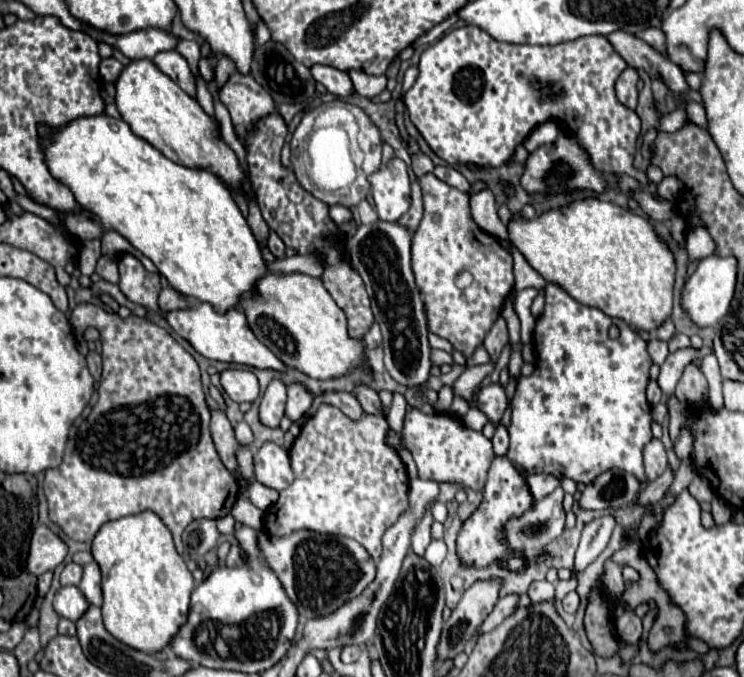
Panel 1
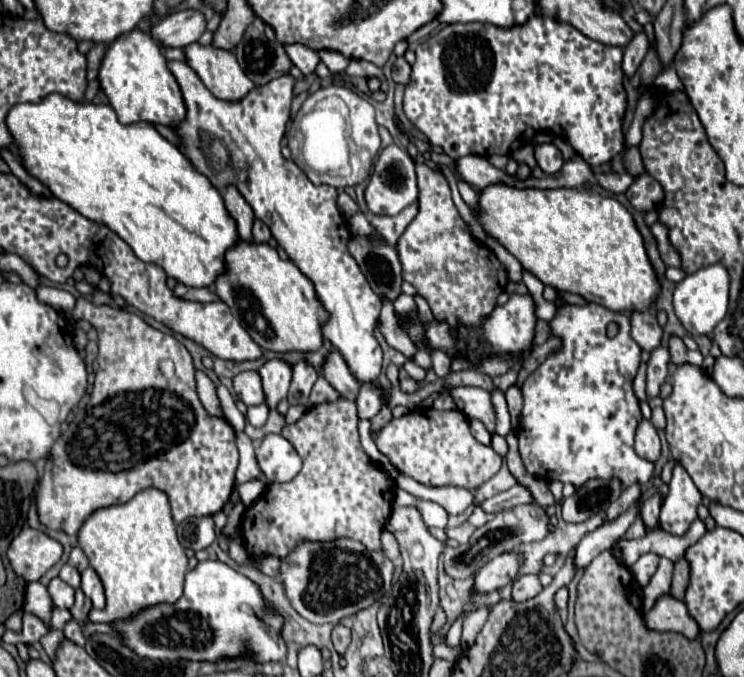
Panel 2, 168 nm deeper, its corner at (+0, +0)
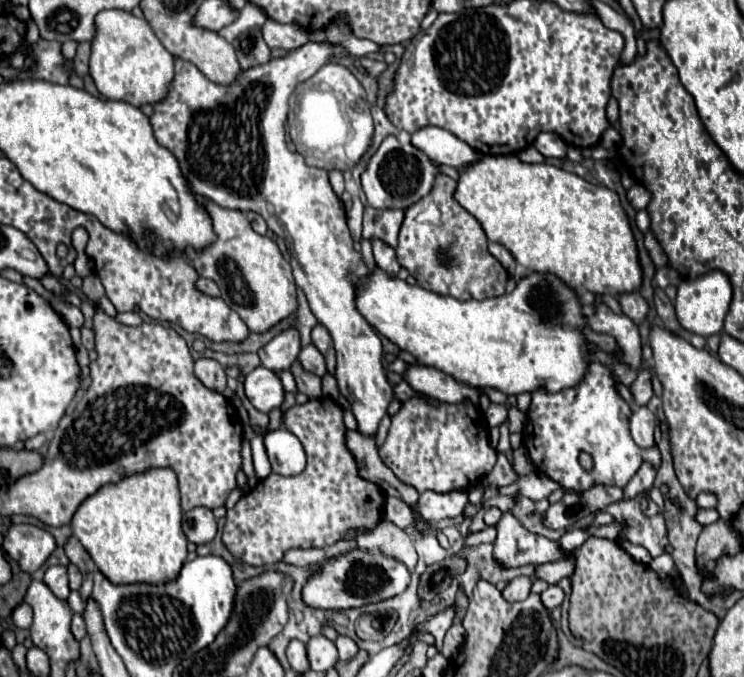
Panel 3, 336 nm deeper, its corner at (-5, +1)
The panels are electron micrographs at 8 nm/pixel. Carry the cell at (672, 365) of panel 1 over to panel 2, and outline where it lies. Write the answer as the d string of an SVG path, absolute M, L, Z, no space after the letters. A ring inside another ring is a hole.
M658 346L656 350L650 352L648 370L646 370L646 396L648 398L658 396L660 384L668 378L668 366L670 366L670 356L664 346Z

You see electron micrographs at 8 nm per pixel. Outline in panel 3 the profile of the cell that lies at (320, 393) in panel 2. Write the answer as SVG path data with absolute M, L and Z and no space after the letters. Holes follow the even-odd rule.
M295 361L291 367L291 373L295 375L297 387L301 393L305 393L309 399L319 399L321 397L321 379L313 373L305 373L301 365Z

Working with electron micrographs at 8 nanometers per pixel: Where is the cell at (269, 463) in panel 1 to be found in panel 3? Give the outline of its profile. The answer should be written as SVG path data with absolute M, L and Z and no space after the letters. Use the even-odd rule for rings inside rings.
M275 429L265 435L265 449L273 467L279 475L299 475L305 469L305 451L299 439L287 429Z

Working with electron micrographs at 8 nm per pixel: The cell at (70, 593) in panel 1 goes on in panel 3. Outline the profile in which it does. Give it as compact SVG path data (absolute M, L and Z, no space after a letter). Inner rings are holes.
M49 567L45 571L45 579L47 587L61 599L61 601L67 601L71 589L69 589L69 581L67 581L67 567Z

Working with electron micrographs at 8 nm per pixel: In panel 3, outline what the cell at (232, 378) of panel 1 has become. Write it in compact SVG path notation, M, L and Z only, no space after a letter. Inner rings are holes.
M259 365L245 377L245 395L255 409L259 409L261 413L269 413L283 403L285 391L277 373Z

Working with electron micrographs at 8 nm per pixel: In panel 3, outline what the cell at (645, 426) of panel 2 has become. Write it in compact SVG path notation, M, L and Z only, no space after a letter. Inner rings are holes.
M639 407L637 411L633 411L633 415L631 415L631 435L633 435L633 441L641 449L649 449L649 447L655 445L653 429L655 429L655 415L647 407Z

